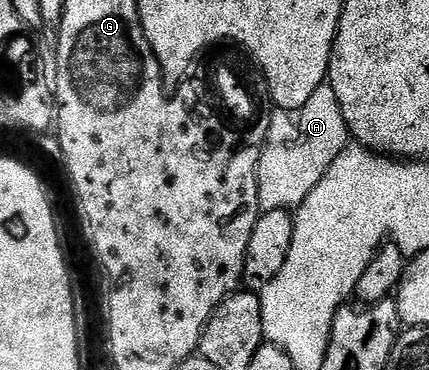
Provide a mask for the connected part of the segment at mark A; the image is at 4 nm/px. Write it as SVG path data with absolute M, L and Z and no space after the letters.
M325 83L318 87L318 91L314 91L314 95L310 95L310 99L306 99L306 103L302 103L302 107L297 109L276 109L275 112L268 117L268 134L264 140L264 147L260 151L260 162L256 168L256 178L258 179L258 191L261 195L268 193L297 193L303 195L314 191L314 187L318 187L318 183L322 179L322 175L326 175L326 171L330 171L330 163L334 163L334 159L338 159L338 155L343 149L349 148L350 134L346 127L346 119L342 119L342 111L338 107L338 95L334 95L331 85Z

